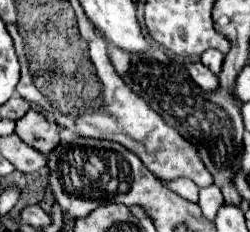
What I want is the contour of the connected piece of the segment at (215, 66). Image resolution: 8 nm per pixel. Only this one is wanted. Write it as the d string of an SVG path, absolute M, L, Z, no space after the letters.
M206 50L202 54L202 64L208 66L212 70L212 74L220 74L222 62L224 62L224 54L218 52L218 50Z

